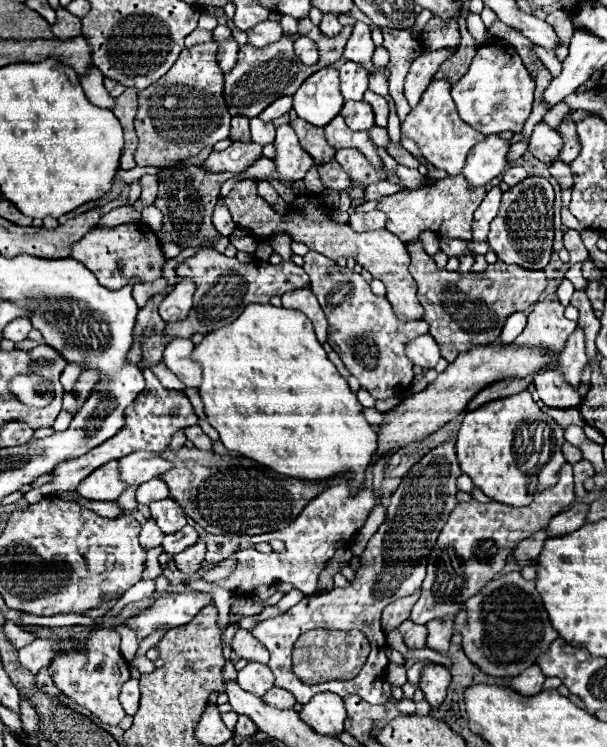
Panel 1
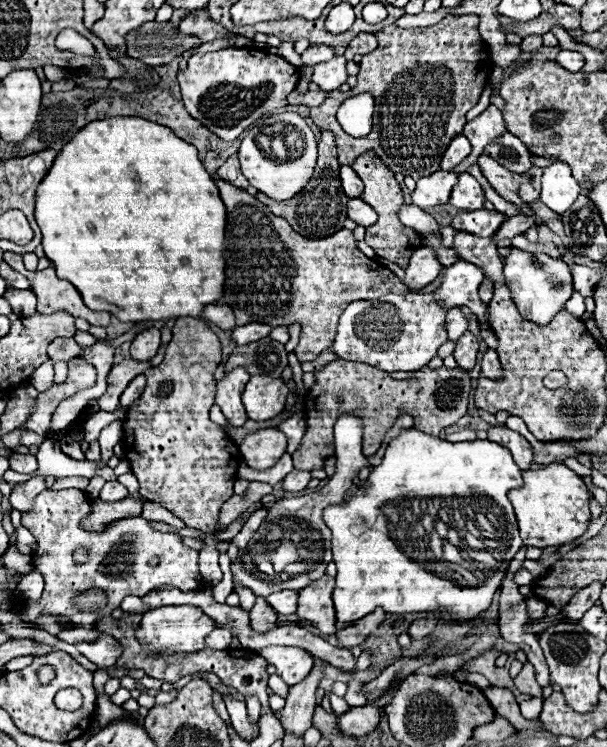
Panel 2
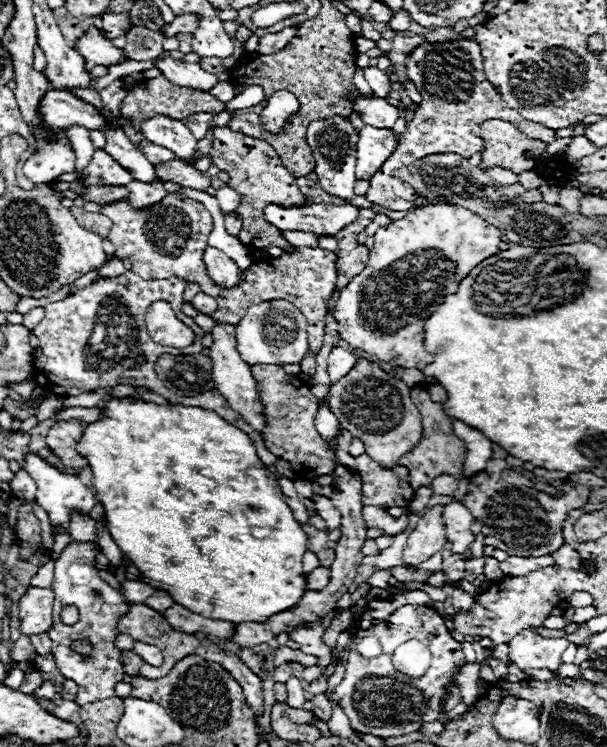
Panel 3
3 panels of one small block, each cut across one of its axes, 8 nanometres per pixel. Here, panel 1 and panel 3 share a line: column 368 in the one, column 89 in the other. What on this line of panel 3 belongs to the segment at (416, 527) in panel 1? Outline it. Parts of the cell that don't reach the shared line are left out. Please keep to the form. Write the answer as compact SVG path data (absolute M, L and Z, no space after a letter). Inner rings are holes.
M72 540L54 560L54 626L48 632L52 638L52 656L60 668L64 678L70 678L78 684L76 704L84 706L86 702L94 702L100 698L114 696L116 682L122 682L124 670L120 664L120 650L114 646L114 636L118 634L118 618L128 612L130 604L122 600L118 590L114 590L108 582L98 576L96 554L100 550L92 542L76 542ZM76 606L80 612L80 620L72 626L66 626L60 618L62 608ZM78 640L92 642L92 656L82 656L72 652L72 644Z

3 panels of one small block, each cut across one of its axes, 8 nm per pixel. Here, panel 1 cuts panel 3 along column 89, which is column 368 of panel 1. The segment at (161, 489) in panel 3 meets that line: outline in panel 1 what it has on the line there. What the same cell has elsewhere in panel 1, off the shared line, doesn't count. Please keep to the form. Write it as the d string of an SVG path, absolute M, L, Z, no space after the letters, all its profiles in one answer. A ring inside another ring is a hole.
M248 304L232 324L204 334L190 358L202 368L198 392L206 420L220 432L220 440L228 450L258 460L284 476L318 480L344 472L352 486L364 486L364 470L372 464L378 444L376 434L364 420L362 406L346 380L340 378L336 366L328 360L312 322L302 312L272 304Z

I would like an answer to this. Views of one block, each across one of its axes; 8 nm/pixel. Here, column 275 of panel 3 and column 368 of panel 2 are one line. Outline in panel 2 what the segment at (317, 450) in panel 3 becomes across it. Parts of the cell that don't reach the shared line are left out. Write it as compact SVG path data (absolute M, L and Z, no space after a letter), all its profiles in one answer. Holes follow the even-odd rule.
M340 358L326 364L322 370L314 374L316 382L304 398L304 412L308 418L308 430L302 438L300 448L292 454L296 470L320 470L324 468L324 458L334 454L334 422L344 412L352 412L364 420L364 440L362 450L366 456L374 454L384 434L392 428L394 420L400 414L414 416L414 428L424 430L428 434L438 436L442 428L456 424L468 406L468 396L472 390L472 380L462 368L428 368L416 370L408 380L392 380L390 374L382 370L374 370L374 366L366 366L360 362L342 362Z

